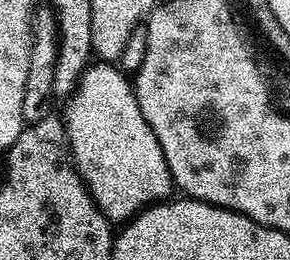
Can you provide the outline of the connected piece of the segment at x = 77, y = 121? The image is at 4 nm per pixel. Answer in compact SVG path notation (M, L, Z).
M108 61L93 62L82 72L80 84L65 103L68 104L62 110L62 118L72 164L76 166L90 197L96 202L96 208L108 218L109 223L123 225L141 209L157 201L167 200L173 194L172 174L166 165L162 145L158 145L154 129L150 129L150 125L146 125L146 117L142 117L133 80L119 66Z

